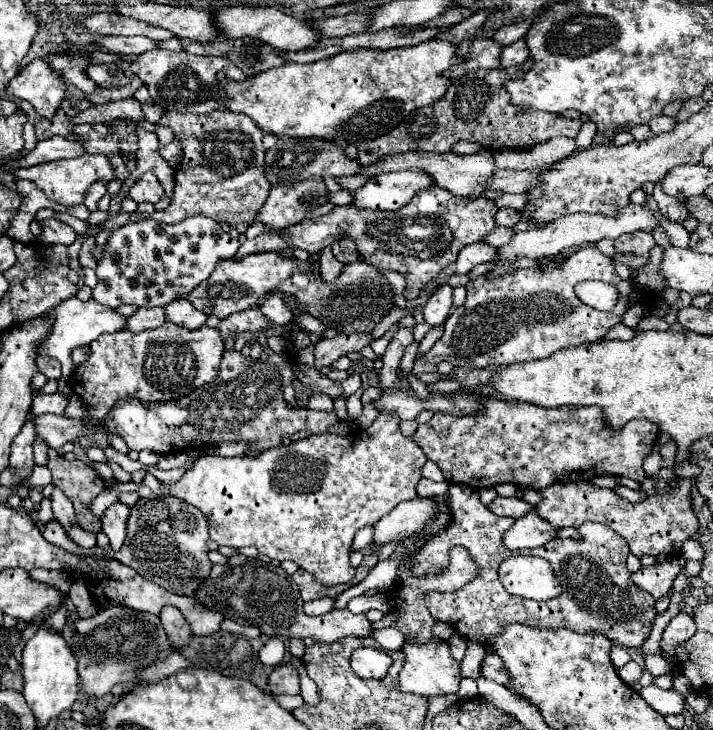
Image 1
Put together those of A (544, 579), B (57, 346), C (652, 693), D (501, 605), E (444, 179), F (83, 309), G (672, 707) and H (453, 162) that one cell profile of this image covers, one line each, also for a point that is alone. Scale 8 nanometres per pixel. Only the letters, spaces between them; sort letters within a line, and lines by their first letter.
A
B F
C G
D
E H

